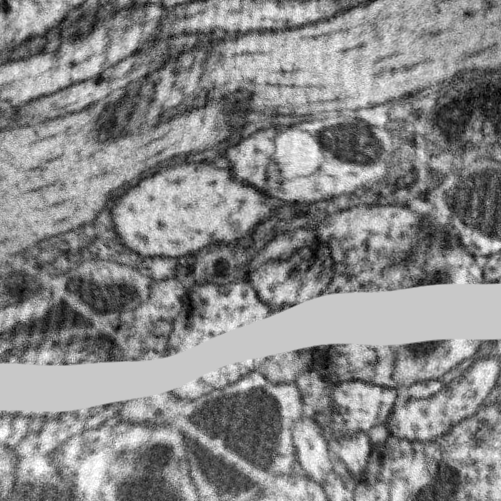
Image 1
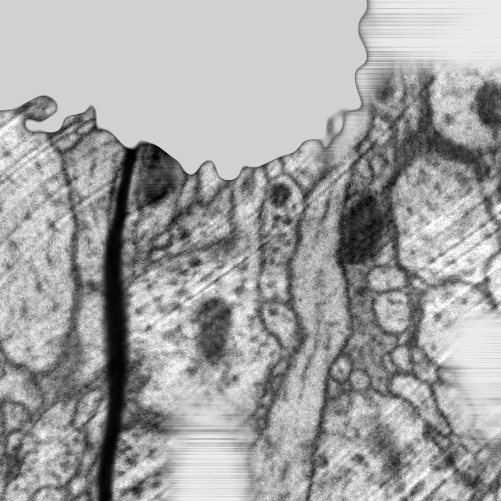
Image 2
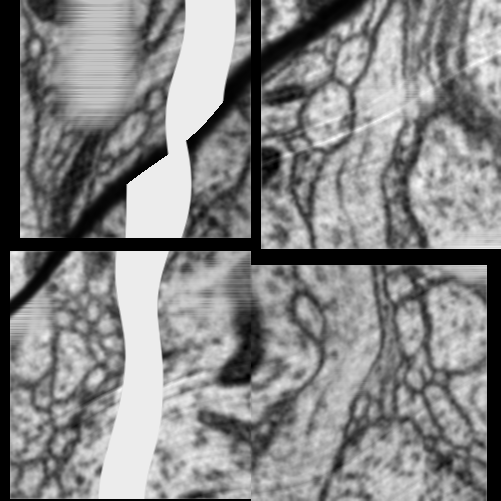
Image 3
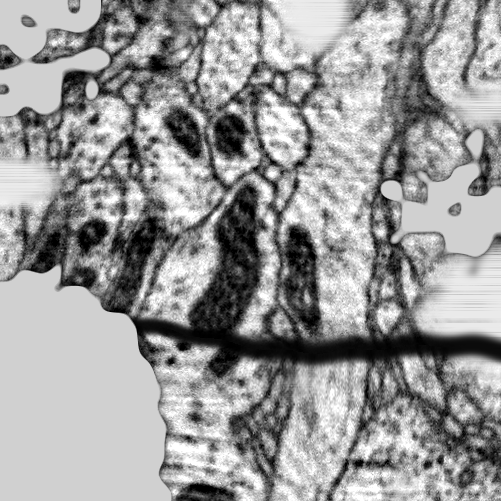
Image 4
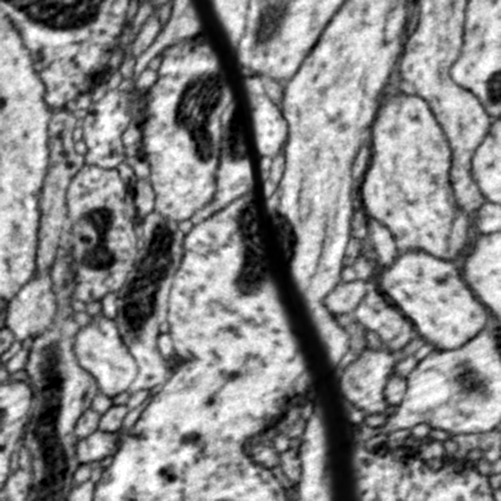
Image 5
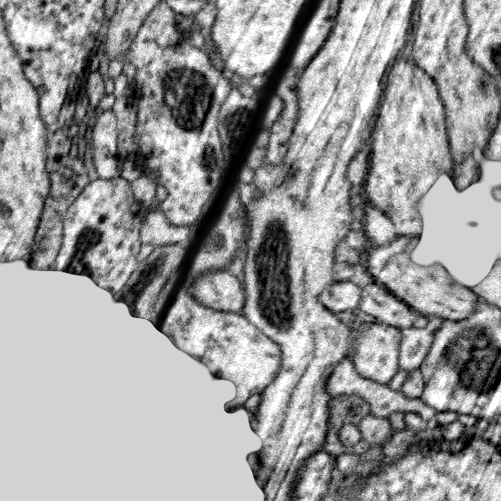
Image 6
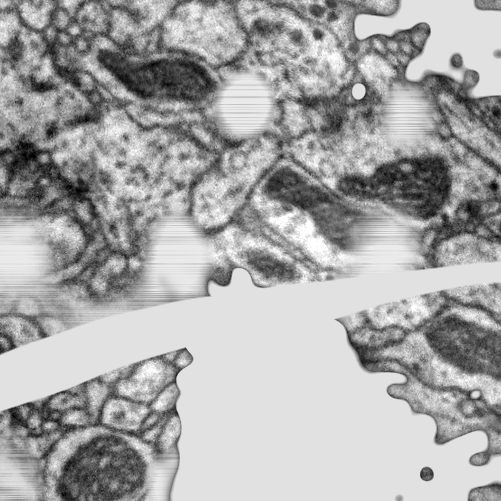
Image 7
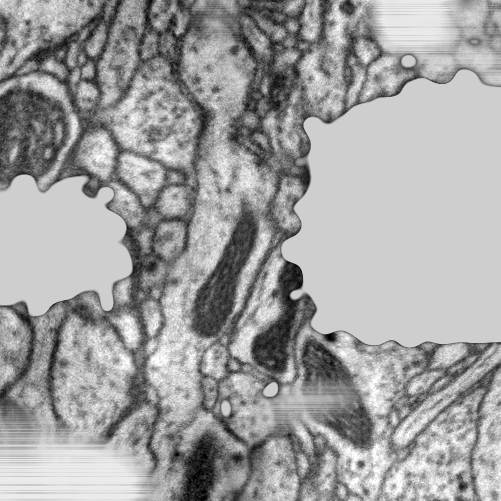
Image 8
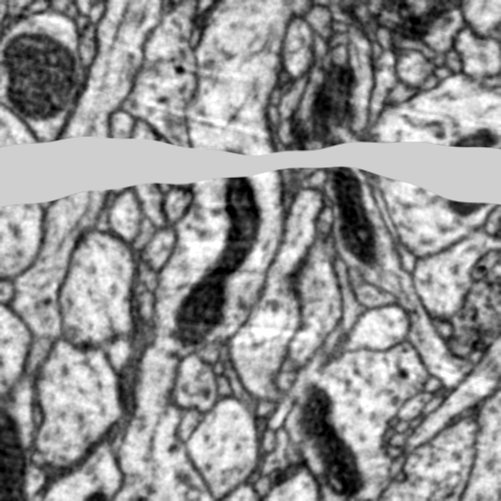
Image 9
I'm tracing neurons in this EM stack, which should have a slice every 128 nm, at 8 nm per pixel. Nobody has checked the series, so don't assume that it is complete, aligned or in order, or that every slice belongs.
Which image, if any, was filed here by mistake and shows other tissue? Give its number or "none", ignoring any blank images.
1

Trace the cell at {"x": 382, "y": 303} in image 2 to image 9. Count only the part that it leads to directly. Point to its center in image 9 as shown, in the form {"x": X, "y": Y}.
{"x": 125, "y": 216}

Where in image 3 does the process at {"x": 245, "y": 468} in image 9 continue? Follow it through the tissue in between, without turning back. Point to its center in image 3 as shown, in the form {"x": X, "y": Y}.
{"x": 329, "y": 115}

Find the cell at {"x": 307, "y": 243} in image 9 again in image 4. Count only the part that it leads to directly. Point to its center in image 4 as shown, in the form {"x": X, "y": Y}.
{"x": 232, "y": 135}

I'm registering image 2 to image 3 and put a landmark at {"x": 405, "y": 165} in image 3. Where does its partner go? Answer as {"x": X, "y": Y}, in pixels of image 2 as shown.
{"x": 377, "y": 177}

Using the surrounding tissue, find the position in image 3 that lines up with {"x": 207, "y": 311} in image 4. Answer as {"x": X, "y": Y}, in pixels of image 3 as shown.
{"x": 241, "y": 274}

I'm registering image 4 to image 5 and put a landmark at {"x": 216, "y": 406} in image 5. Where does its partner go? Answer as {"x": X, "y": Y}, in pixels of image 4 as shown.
{"x": 194, "y": 392}

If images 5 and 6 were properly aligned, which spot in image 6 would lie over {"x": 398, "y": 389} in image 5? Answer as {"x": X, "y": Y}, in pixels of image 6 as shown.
{"x": 417, "y": 372}

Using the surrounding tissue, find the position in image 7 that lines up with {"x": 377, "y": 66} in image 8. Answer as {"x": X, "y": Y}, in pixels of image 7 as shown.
{"x": 80, "y": 69}

